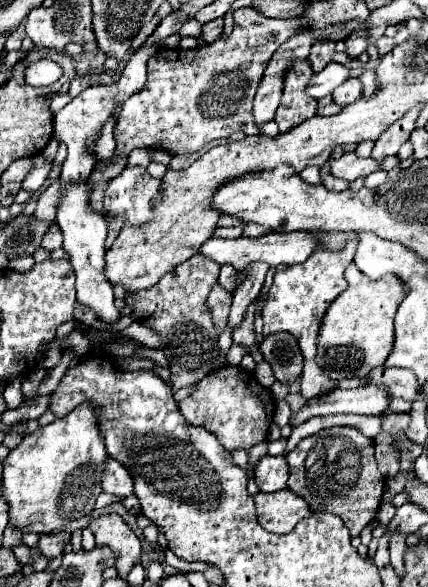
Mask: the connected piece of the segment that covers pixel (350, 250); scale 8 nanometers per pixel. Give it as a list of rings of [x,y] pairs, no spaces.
[[[348,243],[342,251],[314,251],[314,255],[302,263],[302,265],[292,265],[276,271],[274,283],[268,293],[268,301],[262,309],[262,319],[264,319],[264,329],[262,335],[268,337],[272,333],[288,331],[290,335],[296,337],[302,355],[304,355],[304,373],[302,373],[302,395],[306,401],[318,399],[332,389],[336,389],[336,381],[332,381],[328,375],[322,373],[320,367],[316,367],[316,347],[318,347],[318,331],[322,325],[322,317],[330,303],[348,287],[344,279],[344,269],[352,263],[356,251],[356,243]]]

